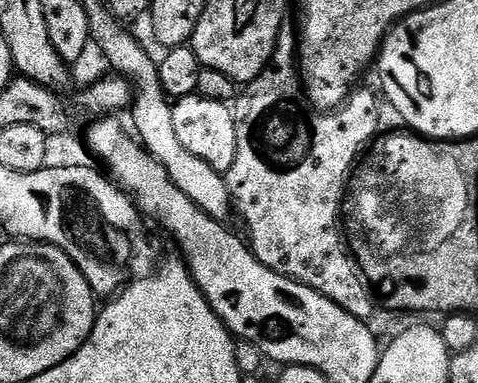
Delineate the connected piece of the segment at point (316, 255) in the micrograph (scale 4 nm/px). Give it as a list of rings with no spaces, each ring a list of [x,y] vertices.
[[[283,54],[255,81],[248,83],[231,102],[233,118],[237,121],[237,151],[235,164],[231,164],[224,175],[229,194],[233,197],[232,209],[245,225],[243,234],[249,249],[262,264],[327,296],[327,300],[339,304],[343,312],[369,320],[372,319],[375,290],[349,250],[343,233],[343,203],[347,183],[359,155],[382,129],[378,95],[357,88],[349,95],[345,105],[335,110],[318,110],[309,105],[294,55],[292,58],[289,54]]]

